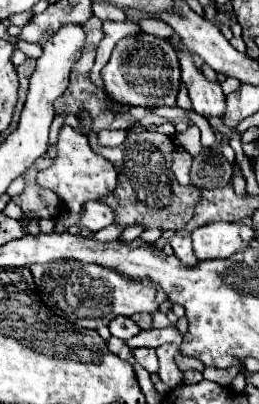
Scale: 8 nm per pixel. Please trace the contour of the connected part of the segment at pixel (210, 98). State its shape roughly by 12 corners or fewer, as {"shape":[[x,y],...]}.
{"shape":[[177,51],[193,111],[221,119],[225,93],[207,81],[187,51]]}

